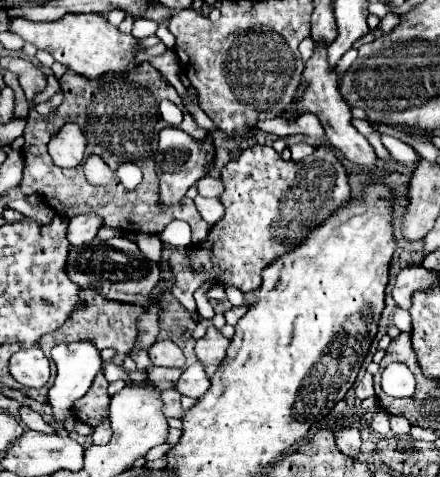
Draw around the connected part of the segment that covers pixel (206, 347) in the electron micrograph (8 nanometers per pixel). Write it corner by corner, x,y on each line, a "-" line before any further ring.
214,326
208,328
206,336
196,342
194,352
196,352
196,358
204,364
206,376
212,376
218,370
218,366
220,366
224,354
226,354
228,344
230,344
230,340
224,338
220,334
220,330
216,330

